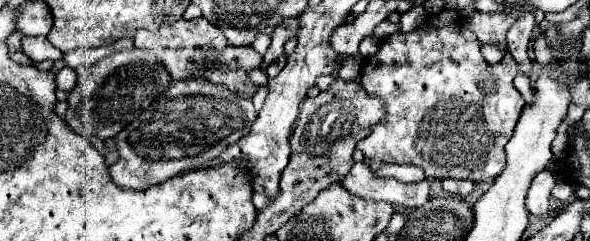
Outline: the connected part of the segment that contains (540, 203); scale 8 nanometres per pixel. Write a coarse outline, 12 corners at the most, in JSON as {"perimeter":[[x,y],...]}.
{"perimeter":[[535,175],[527,193],[527,211],[549,217],[549,197],[555,175]]}

